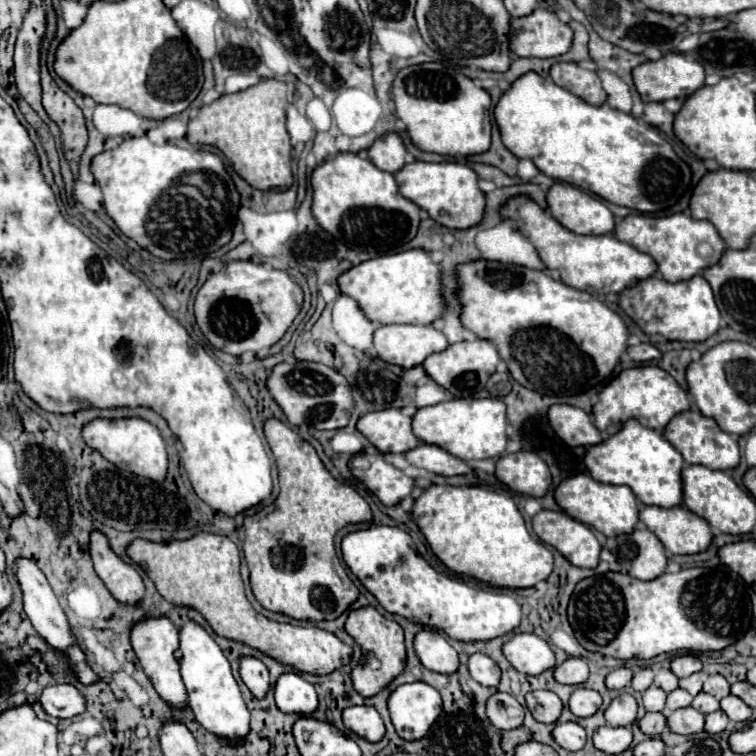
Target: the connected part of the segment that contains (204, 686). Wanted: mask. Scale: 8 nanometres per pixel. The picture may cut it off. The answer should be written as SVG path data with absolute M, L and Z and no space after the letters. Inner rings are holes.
M188 621L180 633L180 647L176 651L182 669L182 681L188 689L188 705L196 721L218 739L226 739L232 745L244 743L250 731L250 711L242 699L240 687L232 675L230 663L216 641L194 621Z

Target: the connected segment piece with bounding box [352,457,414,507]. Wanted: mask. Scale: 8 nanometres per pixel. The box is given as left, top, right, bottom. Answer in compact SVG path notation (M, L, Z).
M370 457L368 469L352 469L352 475L370 489L386 507L396 505L402 497L410 495L414 481L382 457Z

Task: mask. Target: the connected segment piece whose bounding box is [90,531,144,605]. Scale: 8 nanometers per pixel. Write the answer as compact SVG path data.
M100 531L90 535L90 553L94 559L94 569L104 581L108 591L118 603L140 605L144 599L144 583L134 567L124 563L108 545L108 537Z

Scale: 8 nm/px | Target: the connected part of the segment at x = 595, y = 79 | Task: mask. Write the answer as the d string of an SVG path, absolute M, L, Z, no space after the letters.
M556 63L550 69L550 77L556 85L572 91L580 99L592 105L606 103L606 91L602 89L602 81L596 71L584 69L576 63Z

